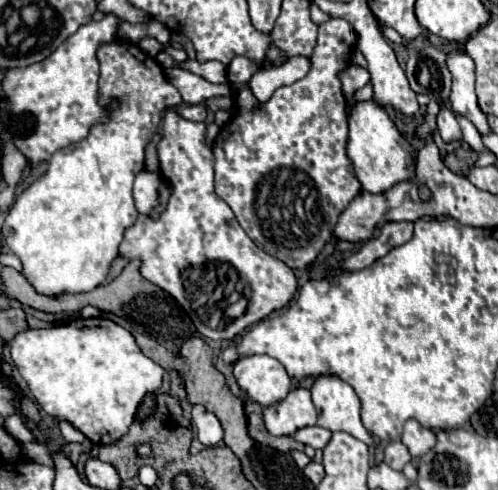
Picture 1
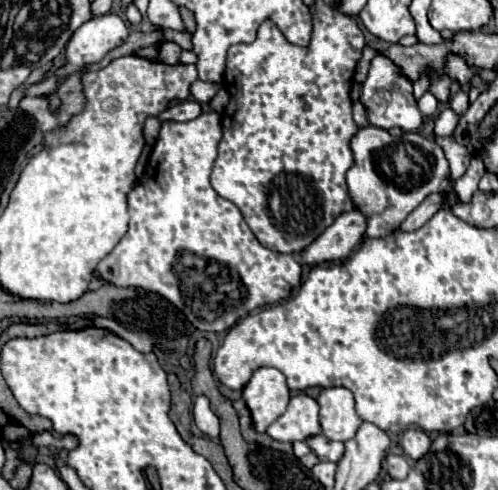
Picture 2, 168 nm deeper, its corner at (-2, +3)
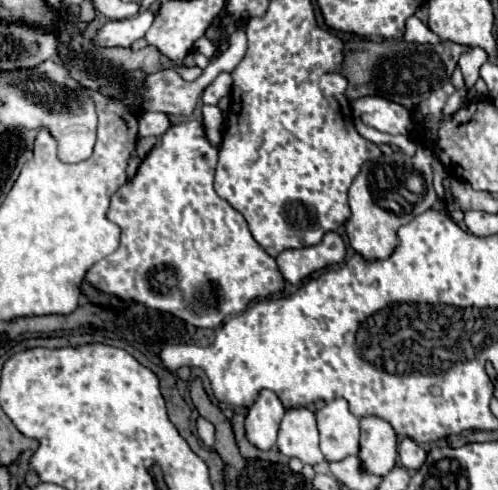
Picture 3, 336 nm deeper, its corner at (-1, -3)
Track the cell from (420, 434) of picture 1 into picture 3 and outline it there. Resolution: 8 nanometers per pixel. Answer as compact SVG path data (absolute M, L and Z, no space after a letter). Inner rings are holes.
M403 438L403 440L399 442L397 452L399 452L401 464L403 464L407 470L417 470L417 468L425 462L425 456L427 456L425 450L423 450L415 440L411 440L411 438Z

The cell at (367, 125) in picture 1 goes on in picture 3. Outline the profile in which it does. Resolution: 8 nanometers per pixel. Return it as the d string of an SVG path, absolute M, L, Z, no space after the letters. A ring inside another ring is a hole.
M417 146L417 152L413 156L393 152L391 156L379 156L365 162L349 188L351 218L345 224L345 232L351 248L363 254L367 260L389 256L399 244L397 230L425 210L433 208L435 202L437 194L433 188L431 168L427 166L425 146Z

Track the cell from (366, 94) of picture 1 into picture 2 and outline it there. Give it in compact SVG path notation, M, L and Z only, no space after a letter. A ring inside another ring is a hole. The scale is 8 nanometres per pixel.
M360 101L353 102L352 117L358 128L369 125L366 110Z

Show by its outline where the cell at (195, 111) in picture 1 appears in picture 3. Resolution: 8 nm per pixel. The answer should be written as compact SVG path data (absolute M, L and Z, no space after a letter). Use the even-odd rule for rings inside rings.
M143 112L139 120L139 136L161 136L171 126L169 116L161 112Z

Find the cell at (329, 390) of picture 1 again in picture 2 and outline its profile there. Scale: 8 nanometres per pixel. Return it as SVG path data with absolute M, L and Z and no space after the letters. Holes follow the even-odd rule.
M326 388L318 396L320 426L328 440L346 442L354 438L362 420L354 410L354 396L348 388Z

